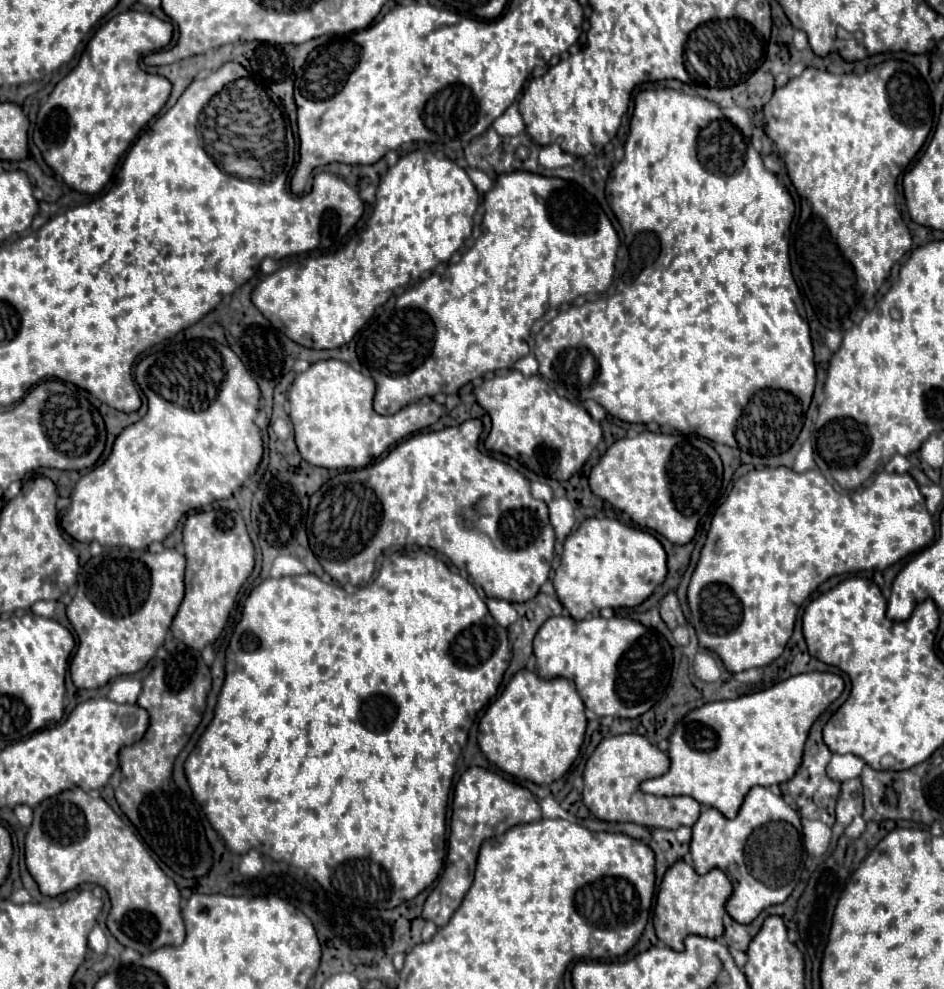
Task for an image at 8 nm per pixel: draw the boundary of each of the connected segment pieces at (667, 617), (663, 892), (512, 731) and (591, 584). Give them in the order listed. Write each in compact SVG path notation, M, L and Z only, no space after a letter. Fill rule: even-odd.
M669 591L663 597L663 601L659 605L659 613L661 613L661 617L663 617L663 621L667 623L669 629L675 629L677 625L685 625L685 617L683 617L683 611L679 607L675 591Z
M683 859L675 861L663 875L663 881L659 885L655 911L653 911L653 925L659 941L663 941L667 947L681 951L683 939L693 933L701 937L719 937L723 935L723 915L725 915L725 903L731 897L731 881L721 869L711 869L705 875L699 875L691 865L687 865Z
M521 669L487 707L479 721L477 741L501 771L533 783L553 783L569 771L579 755L585 727L585 705L571 679L541 679L535 671Z
M591 517L565 539L553 587L569 615L581 621L581 617L593 613L593 607L617 609L639 605L665 581L665 575L667 555L653 535L627 527L617 519Z

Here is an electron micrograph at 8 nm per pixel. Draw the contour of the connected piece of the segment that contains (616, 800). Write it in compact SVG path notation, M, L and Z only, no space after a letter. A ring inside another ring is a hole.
M643 735L605 737L587 759L583 771L583 803L591 811L591 815L595 815L601 821L633 821L643 827L659 829L677 829L681 825L691 827L701 813L701 805L693 801L692 797L653 797L639 791L641 781L659 777L667 769L667 753L659 751Z

